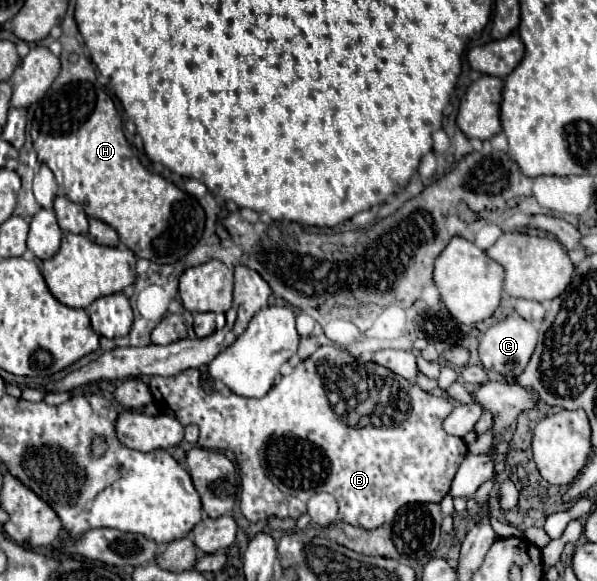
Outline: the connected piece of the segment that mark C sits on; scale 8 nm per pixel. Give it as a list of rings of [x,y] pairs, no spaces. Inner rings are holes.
[[[511,315],[505,321],[487,329],[485,337],[481,337],[481,341],[479,341],[479,357],[485,365],[485,369],[501,373],[503,377],[519,377],[523,373],[523,369],[527,367],[527,363],[535,351],[535,345],[537,345],[535,325],[525,321],[519,315]]]

